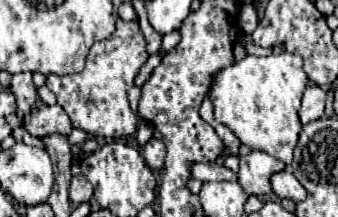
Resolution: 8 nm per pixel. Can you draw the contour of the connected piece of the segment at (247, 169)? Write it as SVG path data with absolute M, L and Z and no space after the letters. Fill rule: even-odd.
M250 152L248 156L240 156L240 172L238 182L246 194L254 196L270 196L270 176L278 170L284 170L284 162L268 156L266 152Z

